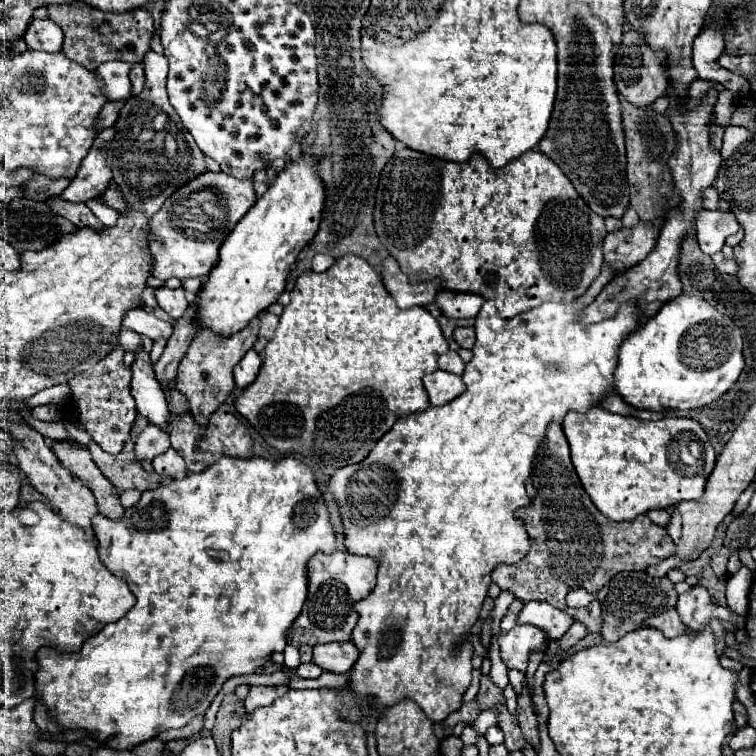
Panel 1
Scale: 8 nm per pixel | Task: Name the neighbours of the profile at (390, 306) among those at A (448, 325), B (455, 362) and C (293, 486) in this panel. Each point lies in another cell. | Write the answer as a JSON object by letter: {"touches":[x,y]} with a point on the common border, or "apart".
{"A":{"touches":[440,327]},"B":{"touches":[438,359]},"C":{"touches":[301,460]}}

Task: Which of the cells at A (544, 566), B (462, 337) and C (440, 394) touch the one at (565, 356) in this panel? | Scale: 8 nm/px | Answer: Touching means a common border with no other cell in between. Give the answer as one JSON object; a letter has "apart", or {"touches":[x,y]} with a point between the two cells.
{"A":{"touches":[524,557]},"B":{"touches":[474,337]},"C":{"touches":[456,397]}}

